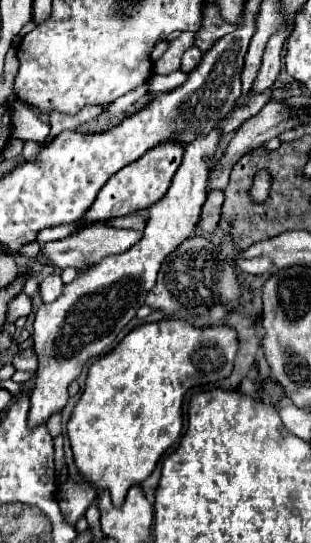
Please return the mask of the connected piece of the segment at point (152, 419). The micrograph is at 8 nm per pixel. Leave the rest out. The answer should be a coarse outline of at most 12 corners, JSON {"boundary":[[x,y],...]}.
{"boundary":[[161,320],[91,364],[67,422],[115,506],[227,378],[237,334]]}

